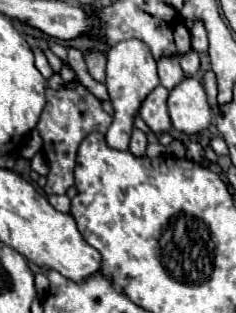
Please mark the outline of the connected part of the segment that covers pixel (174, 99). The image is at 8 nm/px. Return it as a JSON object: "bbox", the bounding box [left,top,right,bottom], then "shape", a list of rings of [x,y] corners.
{"bbox":[169,78,213,134],"shape":[[[185,78],[177,88],[169,92],[169,116],[173,128],[183,134],[197,134],[209,128],[213,110],[207,102],[207,94],[197,78]]]}

